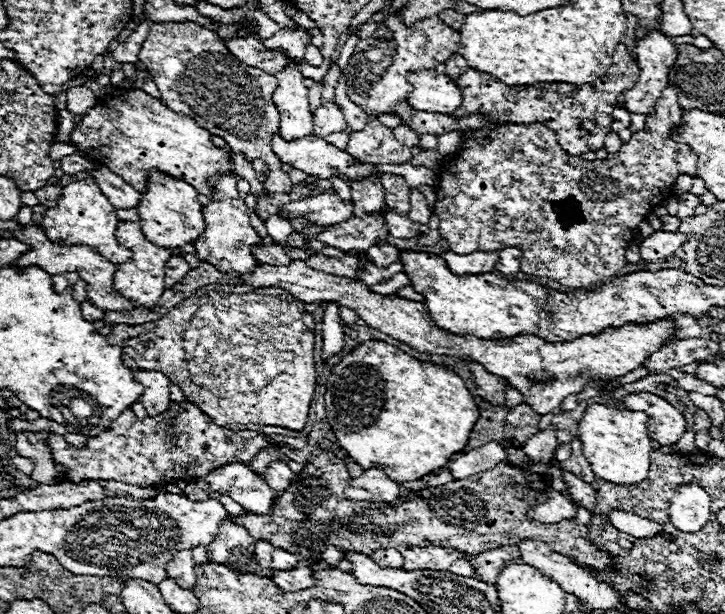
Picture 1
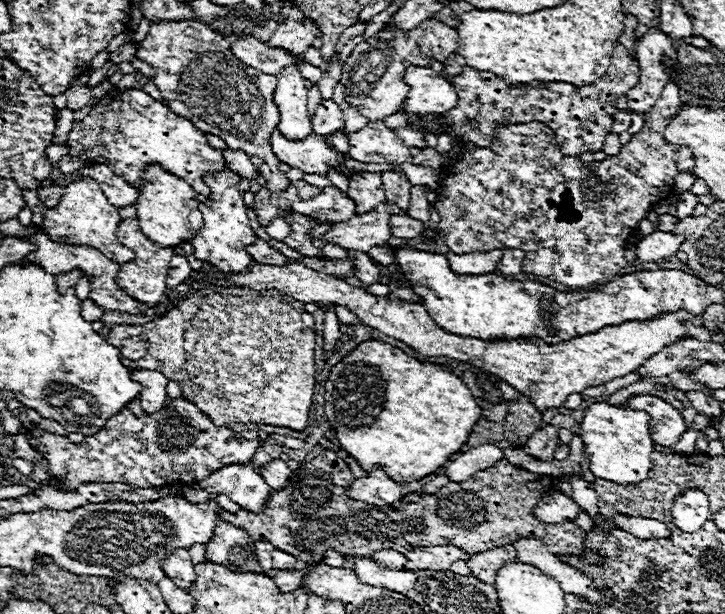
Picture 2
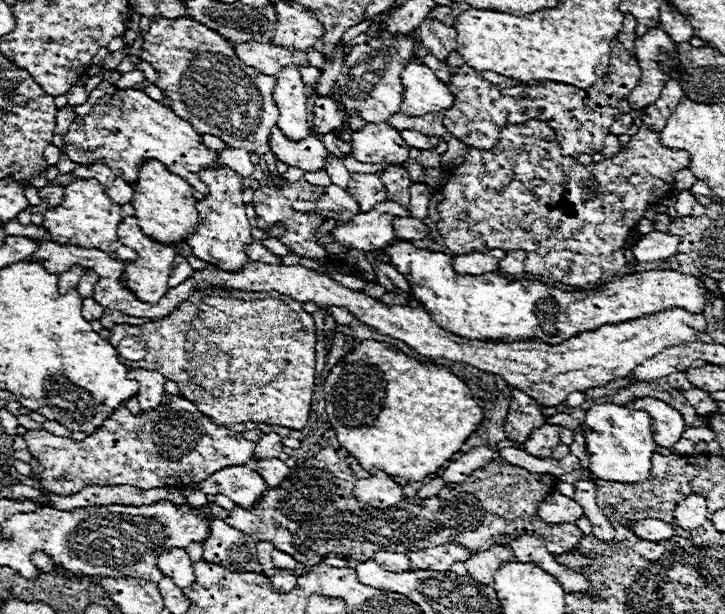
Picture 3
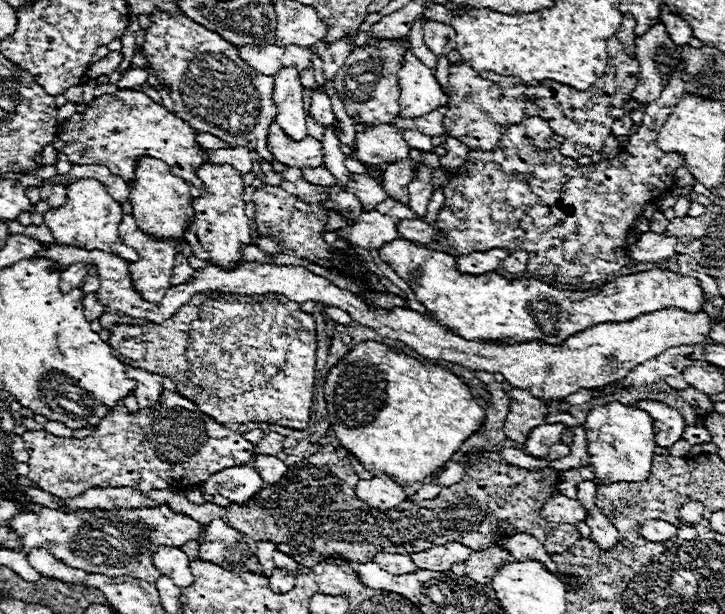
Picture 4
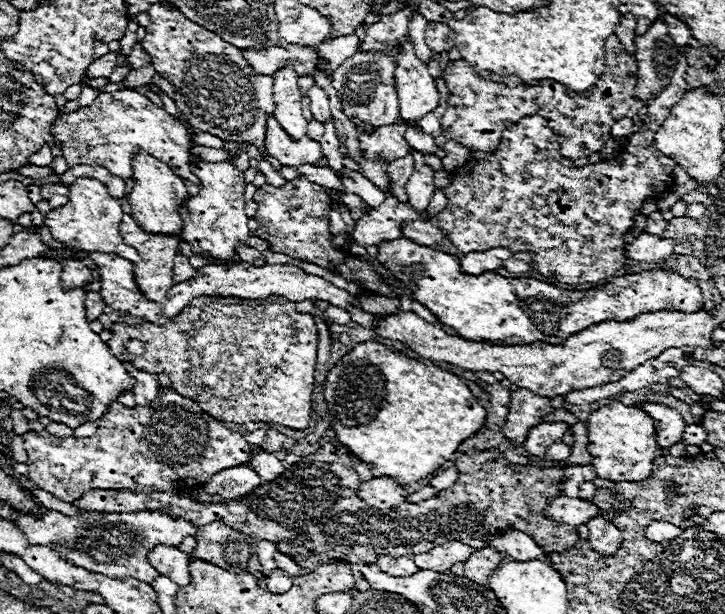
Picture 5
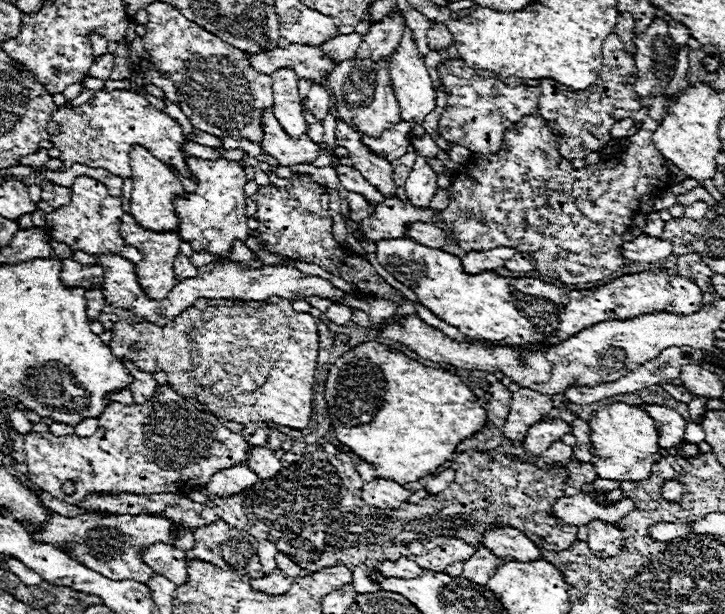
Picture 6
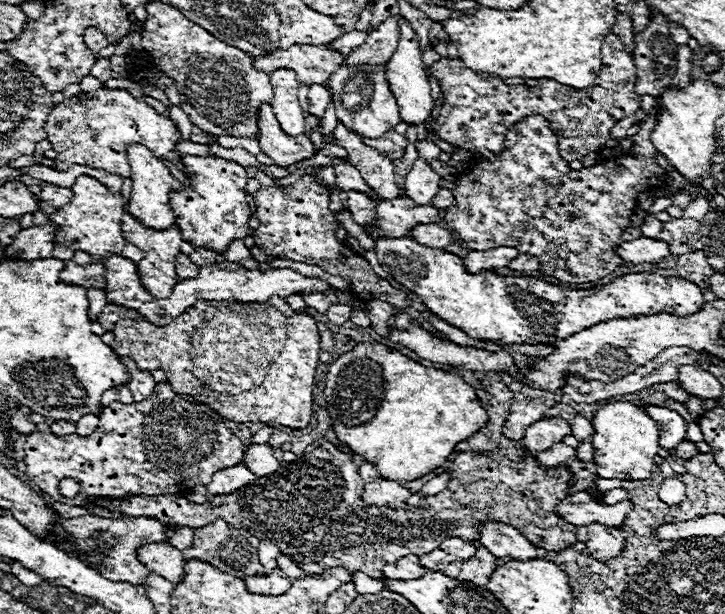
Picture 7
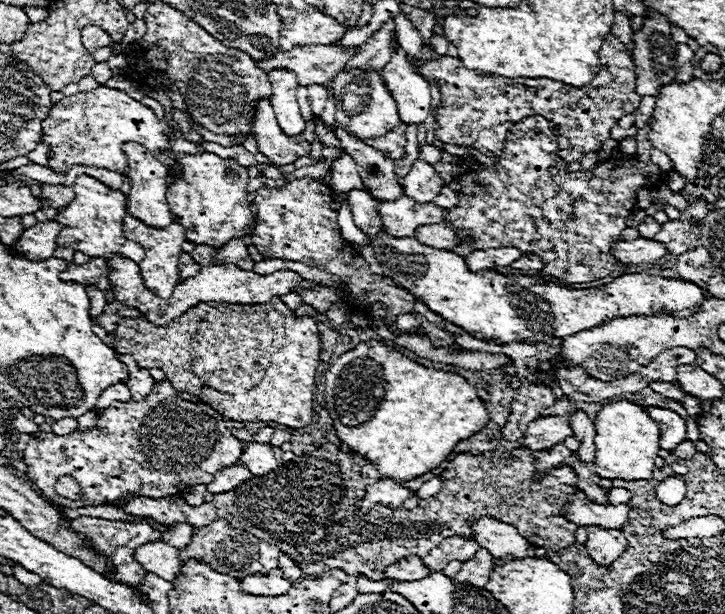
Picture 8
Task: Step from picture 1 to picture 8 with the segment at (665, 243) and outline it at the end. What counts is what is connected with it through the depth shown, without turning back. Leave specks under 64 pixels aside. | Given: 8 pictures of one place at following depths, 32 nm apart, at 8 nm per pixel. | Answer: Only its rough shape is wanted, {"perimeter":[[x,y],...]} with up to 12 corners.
{"perimeter":[[648,238],[612,242],[610,254],[622,264],[646,264],[666,256]]}

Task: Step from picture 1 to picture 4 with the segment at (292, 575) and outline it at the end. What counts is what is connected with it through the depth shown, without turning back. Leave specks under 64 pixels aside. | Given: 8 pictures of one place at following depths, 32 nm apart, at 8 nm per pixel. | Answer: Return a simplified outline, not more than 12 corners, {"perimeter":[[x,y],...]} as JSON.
{"perimeter":[[276,570],[268,578],[272,592],[288,592],[294,586],[294,576]]}

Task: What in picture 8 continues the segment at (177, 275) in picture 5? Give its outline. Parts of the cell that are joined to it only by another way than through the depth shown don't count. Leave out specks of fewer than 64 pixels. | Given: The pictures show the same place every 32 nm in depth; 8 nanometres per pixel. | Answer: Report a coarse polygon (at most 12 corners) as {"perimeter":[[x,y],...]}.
{"perimeter":[[184,254],[180,270],[184,278],[196,276],[200,266]]}

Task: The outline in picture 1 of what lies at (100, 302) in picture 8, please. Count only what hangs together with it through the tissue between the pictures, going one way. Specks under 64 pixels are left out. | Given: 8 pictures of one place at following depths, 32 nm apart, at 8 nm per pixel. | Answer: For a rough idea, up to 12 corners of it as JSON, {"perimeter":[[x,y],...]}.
{"perimeter":[[82,302],[82,316],[90,322],[102,320],[104,310],[92,302]]}

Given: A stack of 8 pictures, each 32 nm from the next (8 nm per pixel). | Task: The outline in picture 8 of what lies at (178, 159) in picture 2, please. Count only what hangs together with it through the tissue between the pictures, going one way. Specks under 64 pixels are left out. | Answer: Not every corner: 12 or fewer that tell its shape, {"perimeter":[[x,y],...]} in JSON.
{"perimeter":[[98,86],[56,102],[42,124],[46,166],[126,174],[122,144],[168,148],[158,120]]}

